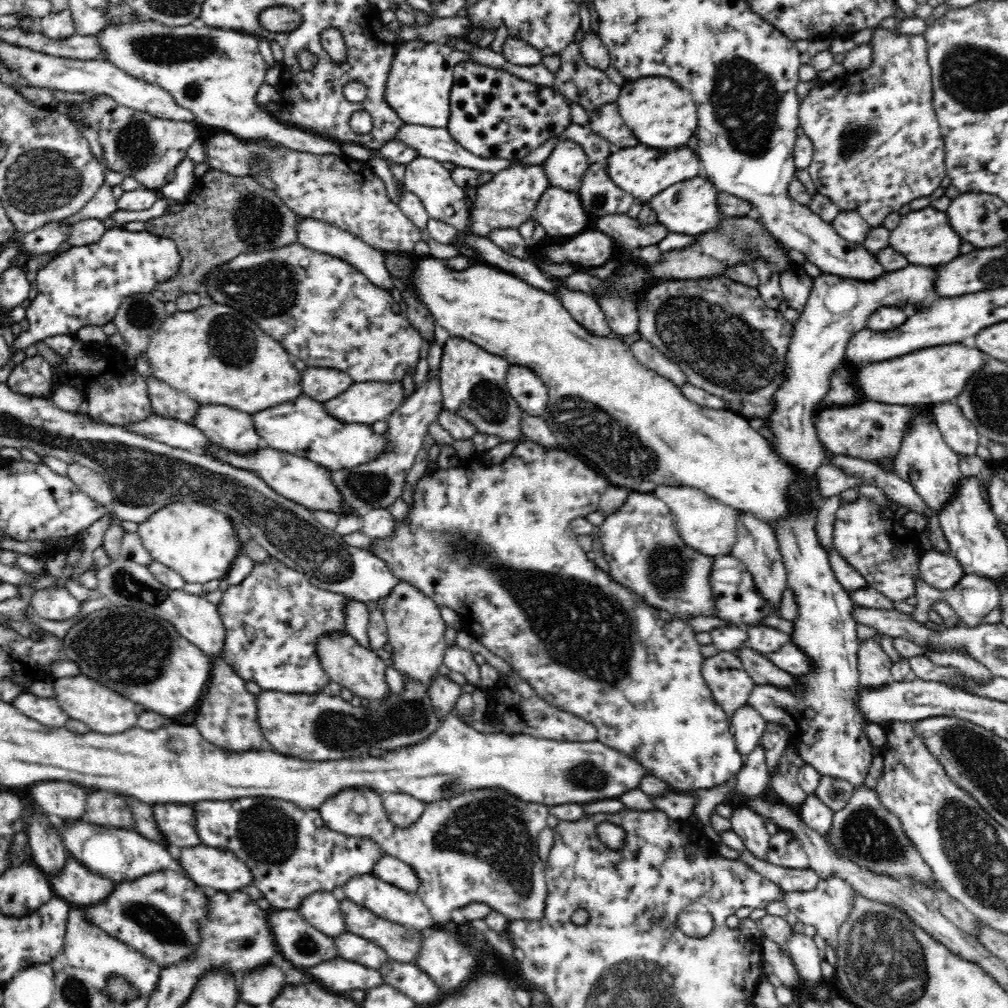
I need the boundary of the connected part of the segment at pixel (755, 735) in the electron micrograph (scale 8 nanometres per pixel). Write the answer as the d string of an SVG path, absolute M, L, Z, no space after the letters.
M744 704L731 716L729 724L735 745L744 759L761 743L766 723L767 720L749 704Z

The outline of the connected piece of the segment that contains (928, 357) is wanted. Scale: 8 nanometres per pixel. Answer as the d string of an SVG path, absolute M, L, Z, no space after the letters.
M952 343L924 348L894 360L882 360L876 364L866 364L852 368L856 372L854 380L862 388L862 398L884 404L910 406L933 406L938 403L952 403L964 390L966 382L984 366L985 356L976 348L966 348L970 344Z

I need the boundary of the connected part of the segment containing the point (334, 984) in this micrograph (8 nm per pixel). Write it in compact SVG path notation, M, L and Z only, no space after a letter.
M342 957L308 968L308 974L334 992L342 990L366 992L385 984L378 969L367 968L363 964L344 960Z

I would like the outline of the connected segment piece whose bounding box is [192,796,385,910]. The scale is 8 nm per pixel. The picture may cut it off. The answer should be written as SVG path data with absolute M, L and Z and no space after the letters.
M255 796L255 797L244 797L239 798L238 800L211 800L211 801L202 801L194 802L194 815L196 815L196 831L198 831L198 838L202 845L206 845L212 848L221 848L228 849L232 851L240 860L250 868L252 871L252 876L254 879L254 884L262 892L264 898L268 900L272 908L290 910L297 909L300 906L300 903L308 895L311 895L313 892L318 891L332 891L336 886L344 886L353 876L359 874L372 873L374 870L374 864L380 860L385 854L384 849L378 845L378 843L372 841L372 839L348 836L340 834L336 831L330 830L326 827L324 821L320 818L320 813L314 809L303 809L300 808L297 804L288 802L286 800L275 799L272 797L265 796Z

